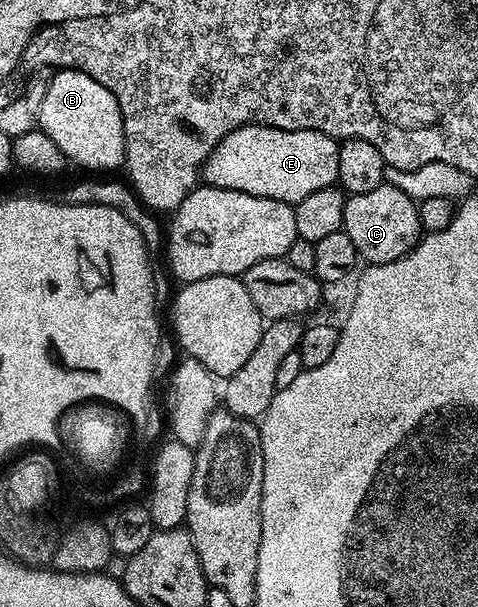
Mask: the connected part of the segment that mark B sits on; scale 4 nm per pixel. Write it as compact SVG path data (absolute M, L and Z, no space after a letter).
M61 68L51 73L48 89L42 98L38 117L39 131L54 138L54 146L64 155L65 161L81 164L84 168L116 168L124 164L124 127L122 114L114 94L102 86L102 82L94 82L90 74L78 72L75 68Z

